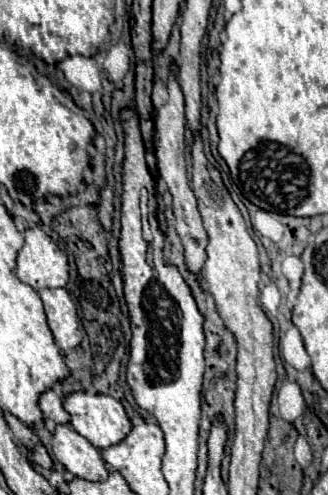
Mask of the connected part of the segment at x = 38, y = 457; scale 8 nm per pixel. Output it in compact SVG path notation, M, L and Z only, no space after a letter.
M39 444L39 446L31 452L31 462L39 464L39 466L43 466L43 468L47 468L47 470L53 470L53 460L51 460L51 456L49 456L49 452L45 450L43 444Z

